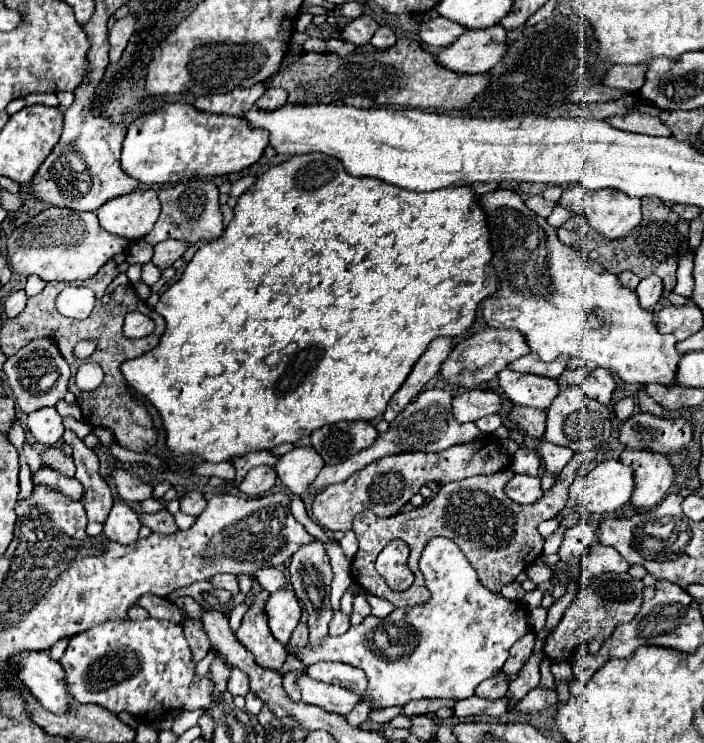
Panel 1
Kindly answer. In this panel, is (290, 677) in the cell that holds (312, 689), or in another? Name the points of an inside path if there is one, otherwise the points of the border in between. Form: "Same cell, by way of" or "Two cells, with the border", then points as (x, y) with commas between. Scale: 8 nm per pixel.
Two cells, with the border (301, 699), (301, 690), (299, 689), (297, 679), (299, 677), (302, 677), (303, 675), (307, 675)

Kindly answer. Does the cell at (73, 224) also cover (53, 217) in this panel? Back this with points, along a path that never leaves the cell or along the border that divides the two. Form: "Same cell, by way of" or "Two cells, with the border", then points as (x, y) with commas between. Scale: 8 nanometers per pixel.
Same cell, by way of (63, 222)

